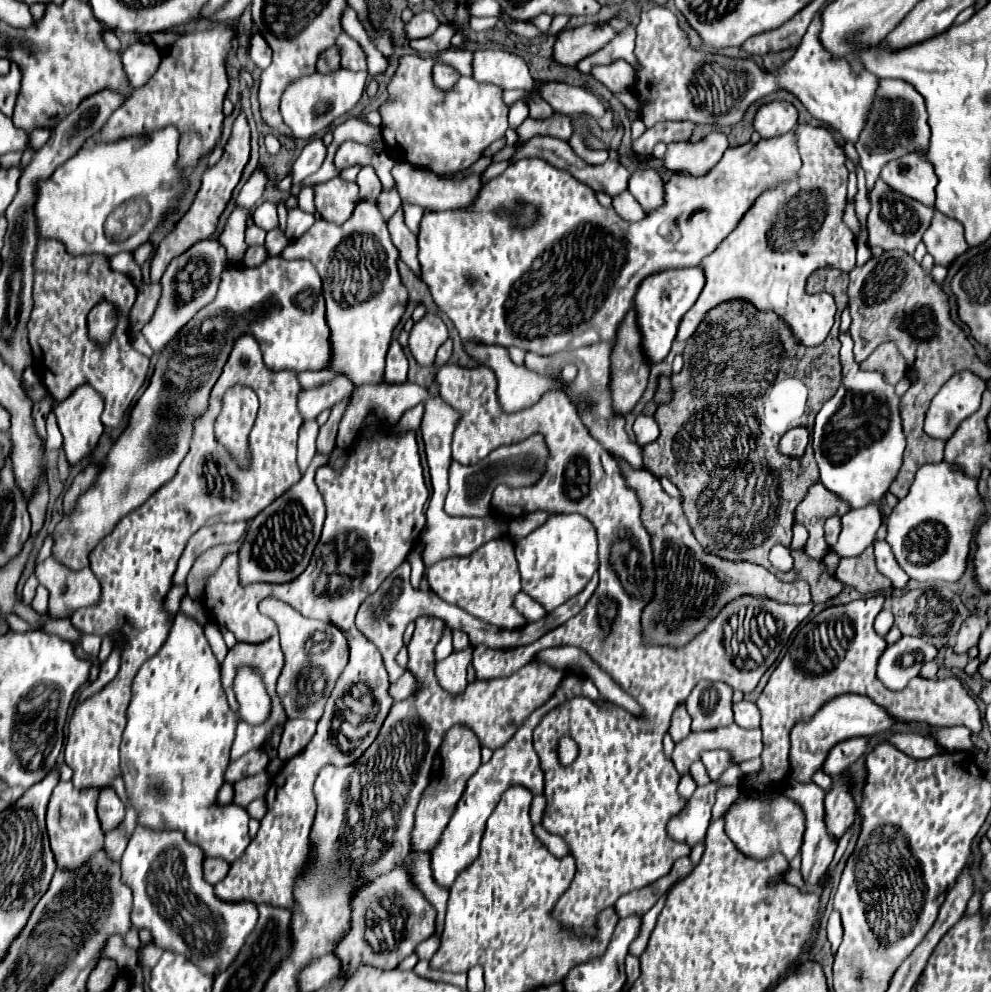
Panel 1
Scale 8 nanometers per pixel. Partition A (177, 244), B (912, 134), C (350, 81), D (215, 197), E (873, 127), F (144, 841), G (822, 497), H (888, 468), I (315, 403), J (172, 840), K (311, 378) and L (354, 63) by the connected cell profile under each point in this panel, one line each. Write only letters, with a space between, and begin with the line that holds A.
A D
B E
C
F J
G
H
I
K
L

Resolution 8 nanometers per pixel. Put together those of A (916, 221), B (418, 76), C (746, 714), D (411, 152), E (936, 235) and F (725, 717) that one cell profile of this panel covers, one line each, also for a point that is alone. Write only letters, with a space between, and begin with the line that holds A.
A
B D
C
E
F

